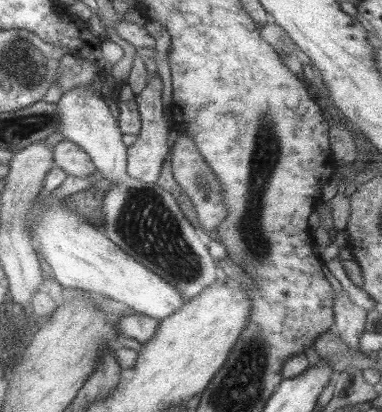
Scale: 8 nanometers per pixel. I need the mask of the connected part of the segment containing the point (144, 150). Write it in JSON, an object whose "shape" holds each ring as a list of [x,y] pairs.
{"shape":[[[158,71],[154,74],[147,73],[146,79],[145,89],[138,96],[135,96],[142,124],[138,133],[138,140],[133,145],[128,146],[127,149],[126,173],[147,185],[156,185],[164,158],[171,151],[168,147],[170,128],[168,128],[167,123],[168,117],[165,116],[166,111],[162,106],[163,82]]]}

